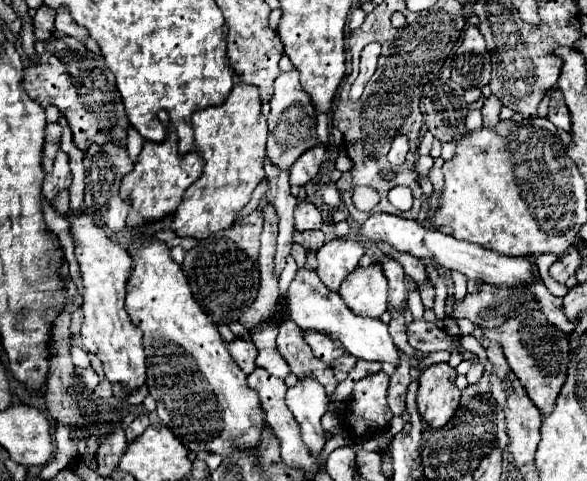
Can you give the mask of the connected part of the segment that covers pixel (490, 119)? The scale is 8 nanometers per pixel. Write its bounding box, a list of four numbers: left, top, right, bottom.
[482,95,502,127]

